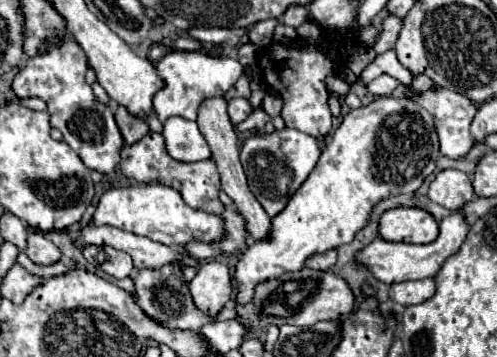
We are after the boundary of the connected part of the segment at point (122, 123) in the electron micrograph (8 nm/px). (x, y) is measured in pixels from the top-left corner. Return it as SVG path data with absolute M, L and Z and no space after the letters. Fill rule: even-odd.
M119 107L115 111L115 121L117 121L117 127L123 135L123 145L135 145L139 143L147 133L149 133L149 127L143 119L137 119L133 115L129 115L123 107Z

